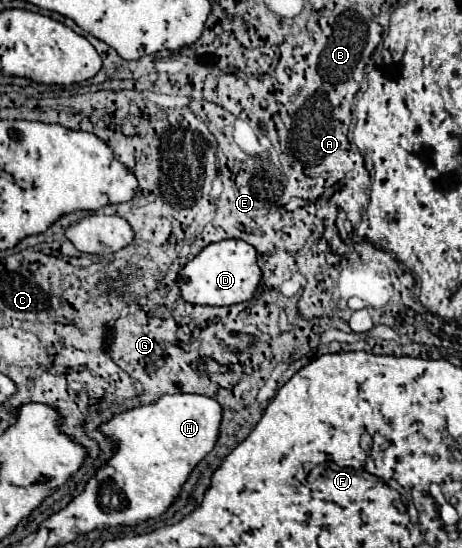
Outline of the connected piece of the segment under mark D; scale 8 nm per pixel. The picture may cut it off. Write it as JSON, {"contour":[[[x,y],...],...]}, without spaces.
{"contour":[[[227,239],[211,243],[183,267],[179,273],[179,289],[185,301],[195,305],[235,305],[255,295],[261,277],[255,247],[239,239]]]}

